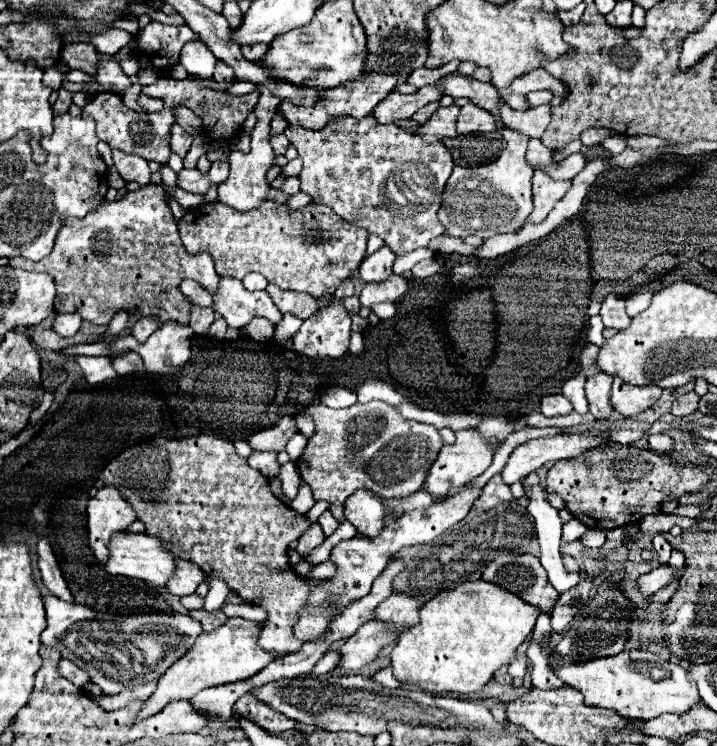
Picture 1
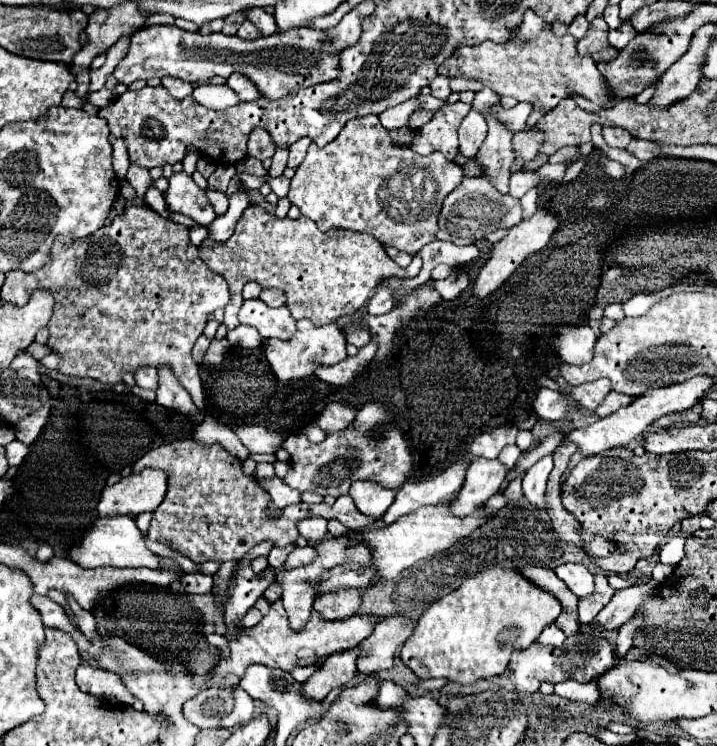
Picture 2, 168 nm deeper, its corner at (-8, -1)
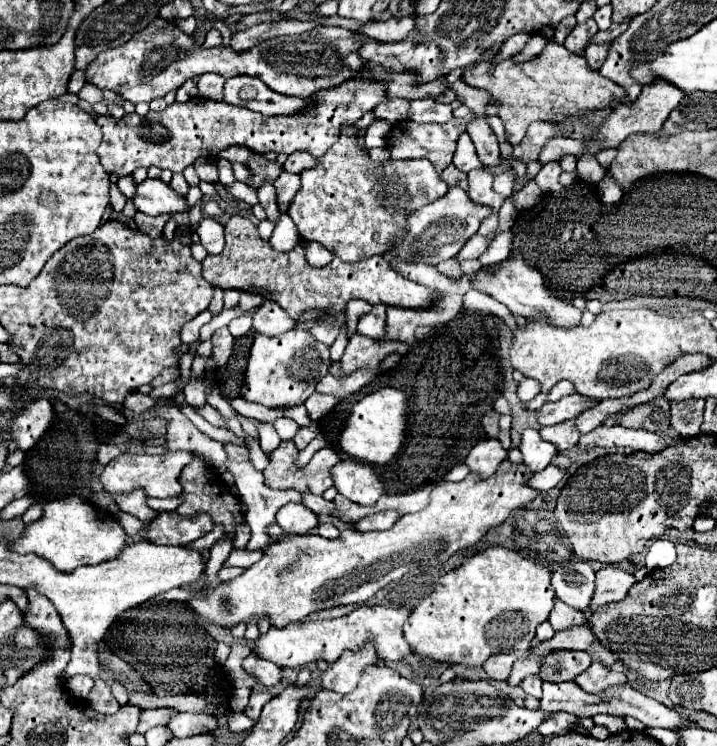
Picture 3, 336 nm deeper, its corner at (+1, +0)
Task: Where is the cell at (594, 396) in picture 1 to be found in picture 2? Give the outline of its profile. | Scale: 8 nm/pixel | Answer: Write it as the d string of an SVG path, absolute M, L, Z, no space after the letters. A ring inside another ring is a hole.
M598 378L594 382L586 382L580 386L572 386L568 396L580 404L584 404L586 408L596 408L600 406L600 402L604 400L604 396L610 392L610 384L606 382L606 378Z

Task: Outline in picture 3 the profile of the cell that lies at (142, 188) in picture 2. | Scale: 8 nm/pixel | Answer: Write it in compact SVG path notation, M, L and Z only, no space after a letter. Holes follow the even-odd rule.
M135 213L135 225L139 231L147 233L149 237L159 237L163 231L163 225L169 221L167 215L159 215L159 217L151 217L145 213Z

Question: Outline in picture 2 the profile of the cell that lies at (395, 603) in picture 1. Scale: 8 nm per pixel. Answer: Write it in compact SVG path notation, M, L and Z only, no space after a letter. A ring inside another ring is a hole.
M388 616L376 626L370 638L360 642L356 674L370 674L394 666L398 648L412 636L414 622L404 616Z

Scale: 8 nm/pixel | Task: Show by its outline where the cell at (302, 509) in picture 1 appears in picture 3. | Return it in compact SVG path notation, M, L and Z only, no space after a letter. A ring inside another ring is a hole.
M303 495L303 505L317 515L331 515L333 513L333 503L325 501L319 495Z

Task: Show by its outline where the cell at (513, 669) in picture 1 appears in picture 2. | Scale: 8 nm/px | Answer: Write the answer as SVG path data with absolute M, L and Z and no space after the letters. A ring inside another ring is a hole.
M548 624L536 642L546 644L546 646L560 646L564 640L566 640L566 634L556 624Z

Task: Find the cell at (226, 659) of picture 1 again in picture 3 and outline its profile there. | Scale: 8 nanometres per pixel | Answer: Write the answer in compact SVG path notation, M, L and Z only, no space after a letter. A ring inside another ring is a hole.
M357 607L349 615L339 619L323 619L323 621L295 621L291 625L285 625L283 629L275 629L275 625L269 627L267 633L259 635L253 641L253 655L273 661L279 667L293 667L301 669L313 661L327 661L335 663L345 649L359 649L365 641L375 641L377 653L383 661L399 661L407 653L411 653L411 647L407 645L403 637L403 623L407 621L407 609L393 609L393 607Z

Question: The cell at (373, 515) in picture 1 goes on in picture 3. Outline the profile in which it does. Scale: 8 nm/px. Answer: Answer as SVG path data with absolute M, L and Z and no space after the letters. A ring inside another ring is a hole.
M345 459L331 469L337 491L359 505L375 505L385 493L381 479L365 463L355 463L355 459Z

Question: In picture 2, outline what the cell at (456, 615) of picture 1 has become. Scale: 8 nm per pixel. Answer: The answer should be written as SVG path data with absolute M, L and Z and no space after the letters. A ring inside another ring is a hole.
M484 568L476 576L462 582L454 592L434 602L426 608L416 622L414 634L402 648L402 662L418 676L418 678L448 678L462 684L470 684L480 678L492 678L502 674L508 668L510 656L516 648L530 646L536 642L540 632L552 624L562 612L560 600L546 592L544 588L530 582L524 574L514 568Z

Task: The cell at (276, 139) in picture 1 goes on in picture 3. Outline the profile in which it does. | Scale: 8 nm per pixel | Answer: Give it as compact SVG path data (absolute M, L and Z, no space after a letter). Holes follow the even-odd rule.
M295 151L287 157L287 161L283 163L283 169L289 173L301 173L303 169L309 169L315 165L317 165L315 157L311 157L309 153L303 153L303 151Z

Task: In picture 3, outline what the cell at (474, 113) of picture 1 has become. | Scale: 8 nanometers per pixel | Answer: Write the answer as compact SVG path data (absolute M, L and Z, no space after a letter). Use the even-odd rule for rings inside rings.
M463 133L457 141L457 149L455 149L455 157L453 157L453 165L459 169L459 171L471 171L475 167L479 167L479 159L477 159L477 153L475 153L475 147L473 147L473 141L467 133Z

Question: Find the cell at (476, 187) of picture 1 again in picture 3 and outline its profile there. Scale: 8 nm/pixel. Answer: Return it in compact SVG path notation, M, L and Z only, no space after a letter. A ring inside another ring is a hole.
M449 187L447 195L443 199L437 199L423 209L415 211L409 217L409 235L405 235L403 243L393 249L391 253L383 255L387 261L393 257L399 257L403 261L423 261L427 265L437 265L439 261L445 261L449 257L455 257L459 249L463 247L463 241L467 241L471 235L477 233L479 223L489 217L493 209L487 209L487 205L475 205L469 197L467 191L461 187Z

